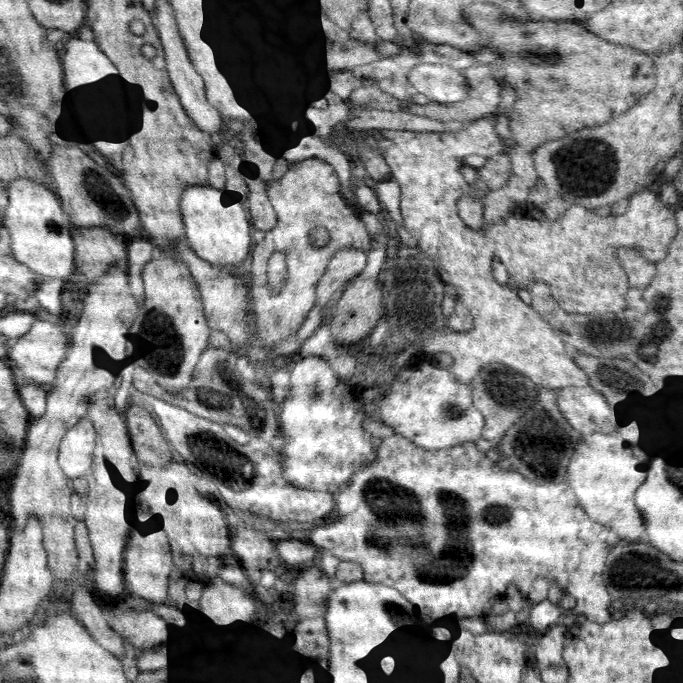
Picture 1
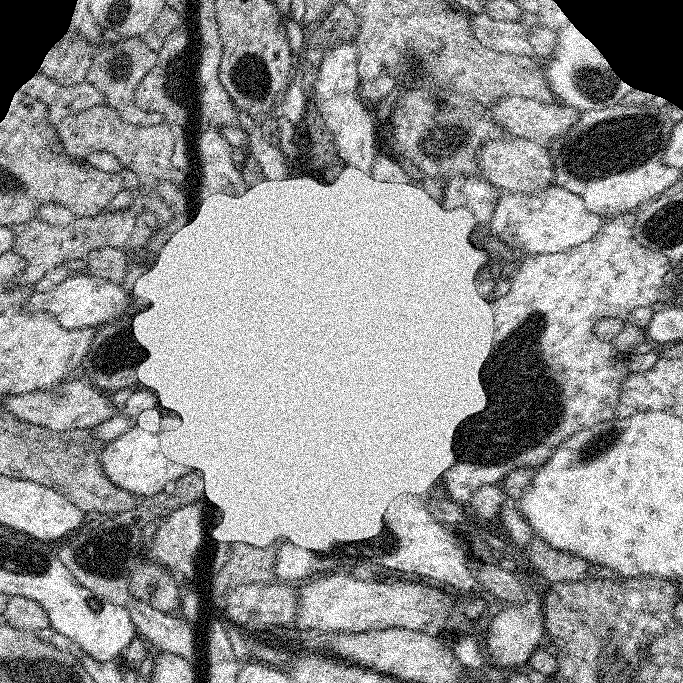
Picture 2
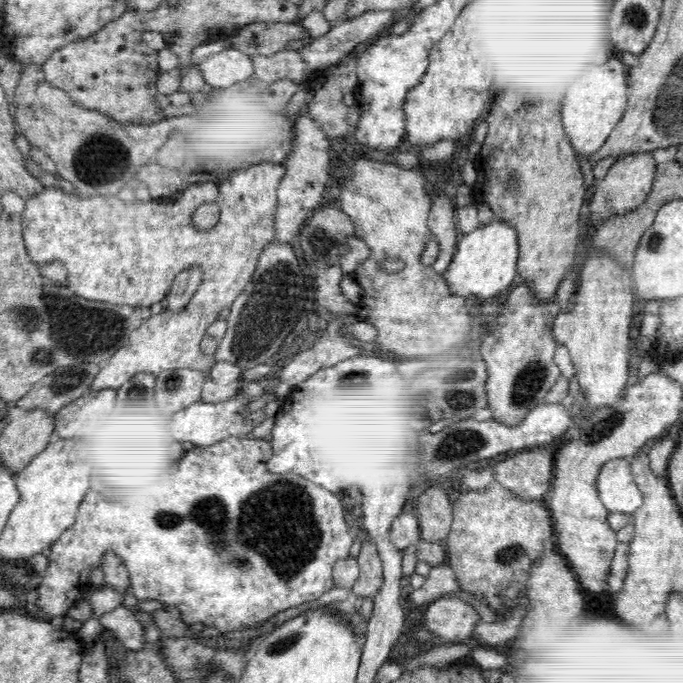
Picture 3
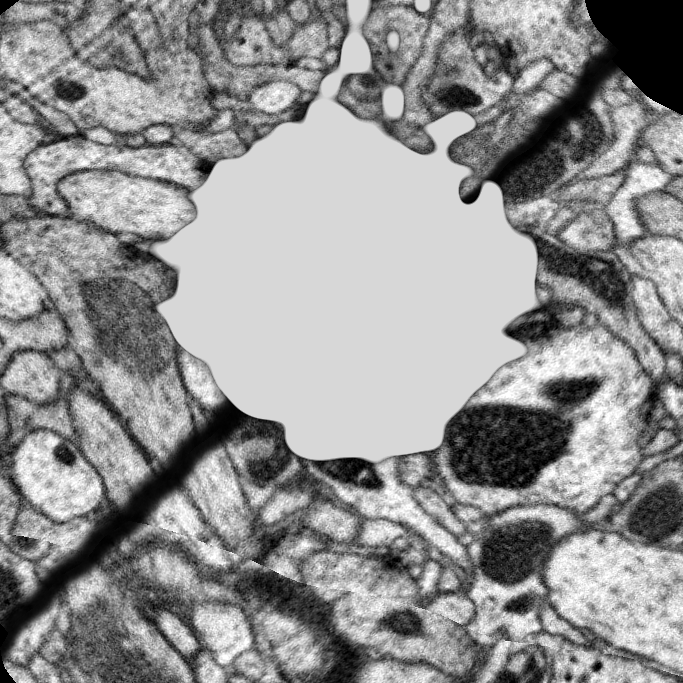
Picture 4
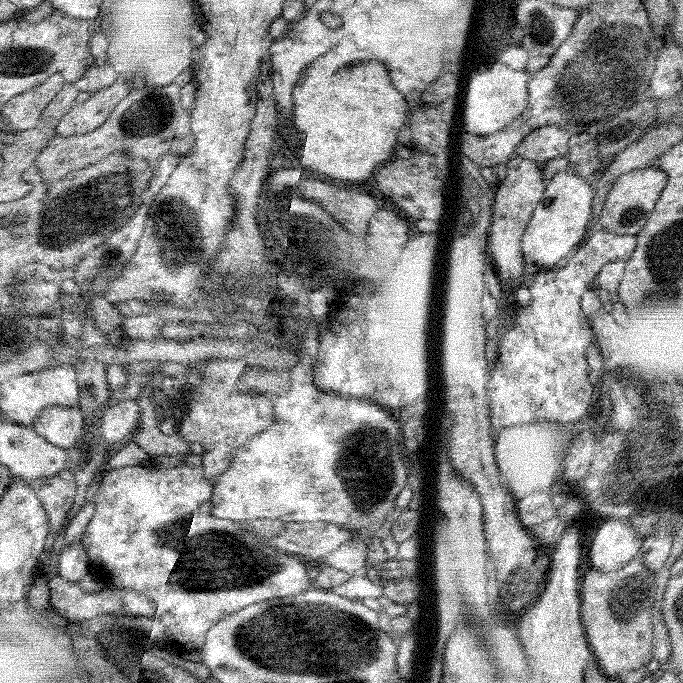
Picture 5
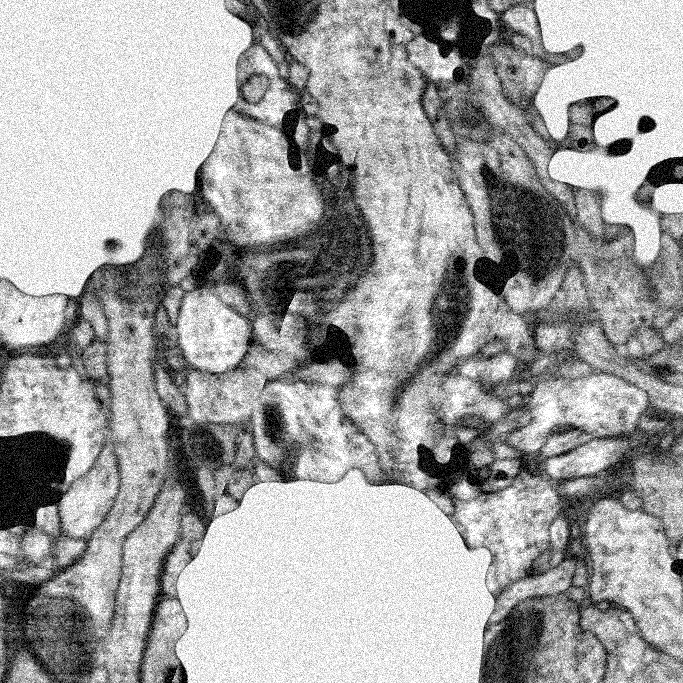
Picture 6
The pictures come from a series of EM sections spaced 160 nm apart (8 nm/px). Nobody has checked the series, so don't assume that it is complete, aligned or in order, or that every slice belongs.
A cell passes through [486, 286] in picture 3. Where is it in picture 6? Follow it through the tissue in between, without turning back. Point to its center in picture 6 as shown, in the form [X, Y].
[213, 338]

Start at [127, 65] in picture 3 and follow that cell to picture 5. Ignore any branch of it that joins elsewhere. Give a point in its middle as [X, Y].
[23, 110]

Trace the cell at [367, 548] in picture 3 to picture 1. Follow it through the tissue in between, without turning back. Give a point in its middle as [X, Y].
[312, 590]

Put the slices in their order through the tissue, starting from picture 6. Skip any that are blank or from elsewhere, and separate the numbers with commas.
6, 5, 4, 3, 1, 2

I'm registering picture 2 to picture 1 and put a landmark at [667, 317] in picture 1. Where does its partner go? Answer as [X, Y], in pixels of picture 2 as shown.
[411, 34]

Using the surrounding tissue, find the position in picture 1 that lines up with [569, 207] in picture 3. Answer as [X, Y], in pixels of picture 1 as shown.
[138, 194]

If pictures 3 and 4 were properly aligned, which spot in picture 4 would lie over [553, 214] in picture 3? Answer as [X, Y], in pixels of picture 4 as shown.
[115, 359]

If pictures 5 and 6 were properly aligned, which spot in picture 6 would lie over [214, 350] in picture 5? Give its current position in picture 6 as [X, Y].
[409, 381]

